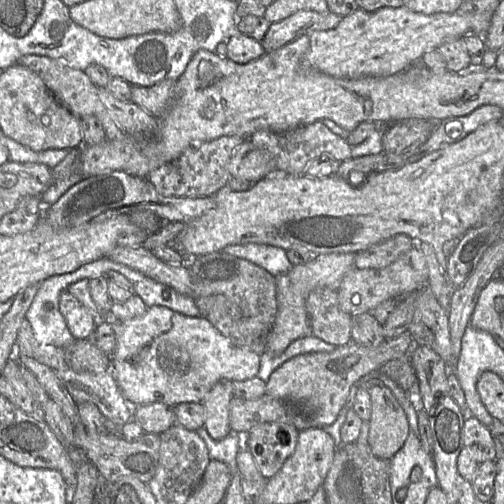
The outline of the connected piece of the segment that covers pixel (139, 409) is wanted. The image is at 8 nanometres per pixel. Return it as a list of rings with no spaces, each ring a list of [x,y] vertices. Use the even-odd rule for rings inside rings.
[[[154,402],[133,407],[133,420],[144,432],[161,434],[176,424],[174,406]]]

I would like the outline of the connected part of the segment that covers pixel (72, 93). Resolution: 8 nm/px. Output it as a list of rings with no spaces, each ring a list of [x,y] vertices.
[[[34,54],[22,56],[18,64],[37,73],[56,100],[78,118],[85,115],[97,117],[103,126],[106,140],[117,141],[124,137],[126,133],[111,117],[106,107],[99,99],[98,87],[91,81],[85,71],[72,68],[50,57]]]

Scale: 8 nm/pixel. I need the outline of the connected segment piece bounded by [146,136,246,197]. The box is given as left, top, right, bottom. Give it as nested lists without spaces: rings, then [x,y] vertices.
[[[221,136],[210,141],[200,142],[187,148],[180,156],[153,169],[146,177],[156,190],[163,196],[197,197],[214,195],[220,188],[227,185],[230,174],[228,163],[233,151],[246,140],[241,136]]]

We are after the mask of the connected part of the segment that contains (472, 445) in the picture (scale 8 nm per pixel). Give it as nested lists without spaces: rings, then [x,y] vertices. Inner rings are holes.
[[[467,416],[464,424],[464,446],[477,463],[496,460],[496,449],[489,427],[473,416]]]

